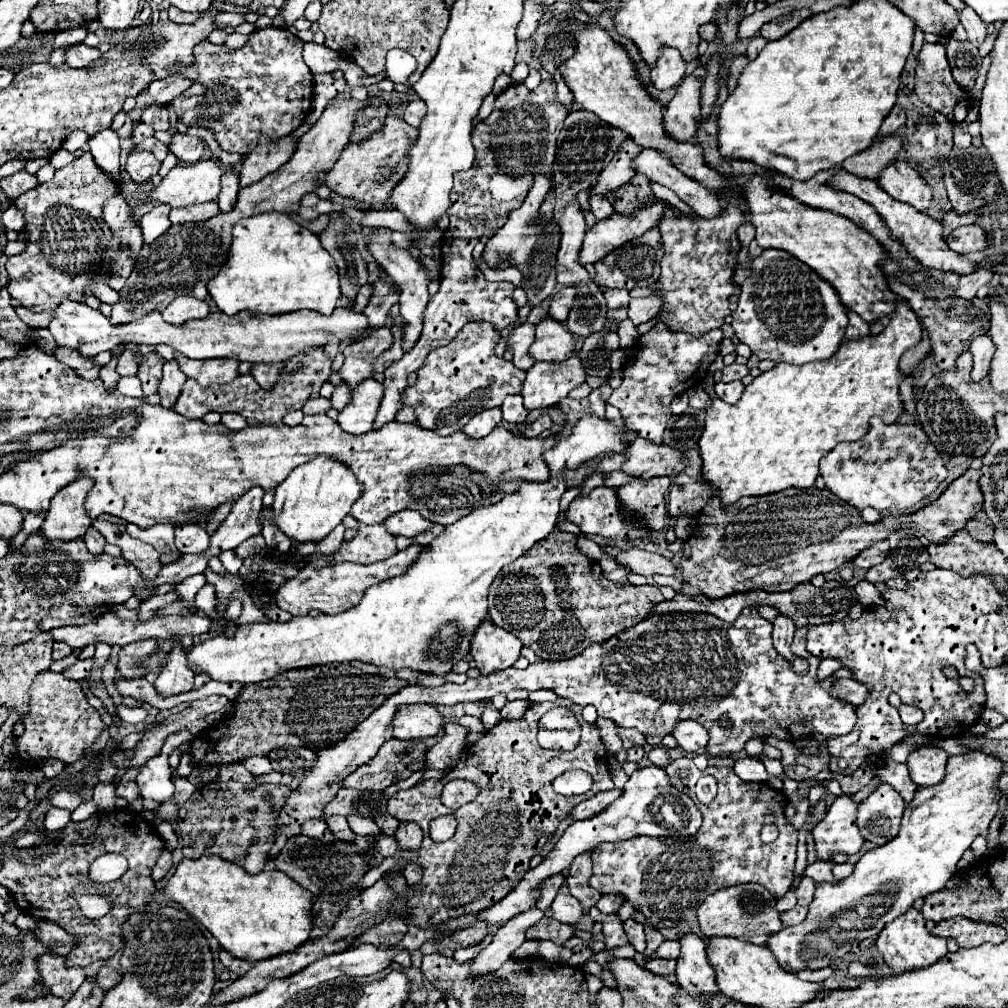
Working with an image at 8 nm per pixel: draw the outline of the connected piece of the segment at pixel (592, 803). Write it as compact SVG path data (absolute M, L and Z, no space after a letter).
M611 789L611 791L603 791L603 793L597 793L595 797L579 803L575 809L571 809L571 819L589 819L597 813L601 813L609 803L613 803L623 791L621 789Z

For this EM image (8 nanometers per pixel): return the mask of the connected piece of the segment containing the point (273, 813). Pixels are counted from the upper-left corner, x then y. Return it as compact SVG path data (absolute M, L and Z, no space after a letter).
M213 781L201 785L179 809L177 823L183 855L197 859L199 855L213 853L245 867L249 873L263 871L271 839L275 839L275 819L279 817L287 795L291 795L291 787L282 784L243 785L239 781Z

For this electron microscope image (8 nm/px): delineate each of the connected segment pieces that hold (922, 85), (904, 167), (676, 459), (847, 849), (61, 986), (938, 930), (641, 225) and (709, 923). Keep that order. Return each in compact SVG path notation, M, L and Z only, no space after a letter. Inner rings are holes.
M923 43L923 49L917 57L917 73L915 73L915 95L929 105L931 109L943 113L951 123L961 123L967 117L967 109L969 109L969 93L963 91L953 75L951 75L951 67L945 55L945 47L941 43Z
M895 161L883 169L877 183L897 201L913 205L917 211L925 211L931 205L931 189L925 179L905 161Z
M635 439L627 447L627 463L621 471L649 479L657 475L677 475L683 469L683 453L675 451L669 445L647 443L647 439Z
M841 795L831 803L827 817L813 829L817 859L827 859L835 853L853 855L861 849L863 837L857 829L855 815L857 803L847 795Z
M47 953L39 955L37 969L43 977L43 983L51 987L51 993L55 997L61 997L63 1001L69 1001L71 995L81 987L81 983L87 979L85 971L79 967L65 967L65 957Z
M961 916L939 921L931 933L939 937L953 937L959 947L977 947L985 941L1001 943L1007 937L1005 929L998 925L972 921Z
M655 199L655 203L647 205L643 211L635 215L619 215L615 213L609 219L597 221L591 229L585 231L585 241L579 251L579 265L589 265L597 263L623 243L643 235L651 227L657 225L657 221L663 215L663 209L667 207L665 201Z
M739 883L721 891L715 891L709 895L699 907L697 907L697 919L701 933L705 937L713 935L731 935L741 941L749 941L755 945L763 945L767 941L767 935L783 929L783 923L779 919L777 911L777 899L759 883Z

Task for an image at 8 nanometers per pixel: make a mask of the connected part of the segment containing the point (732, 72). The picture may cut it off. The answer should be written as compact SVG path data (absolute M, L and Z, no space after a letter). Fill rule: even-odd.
M737 55L735 59L733 59L733 63L731 63L731 69L729 69L729 81L727 81L727 85L729 85L729 91L733 91L735 87L737 87L737 81L739 81L739 75L741 75L741 71L745 69L745 65L747 65L749 61L747 61L747 57L745 55Z

